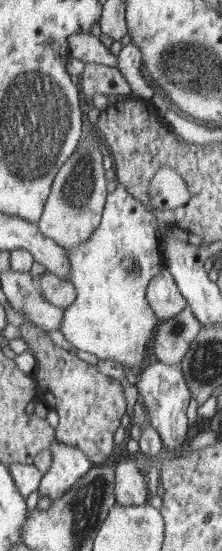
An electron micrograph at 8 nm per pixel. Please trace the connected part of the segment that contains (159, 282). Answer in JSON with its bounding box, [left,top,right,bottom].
[145,269,188,319]

